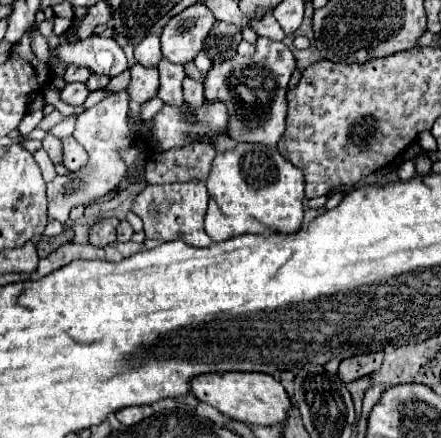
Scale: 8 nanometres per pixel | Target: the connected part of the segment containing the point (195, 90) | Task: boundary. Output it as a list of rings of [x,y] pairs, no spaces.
[[[185,78],[183,80],[183,92],[185,92],[185,102],[187,106],[203,106],[205,98],[203,98],[203,84],[197,82],[197,80],[191,80],[191,78]]]

